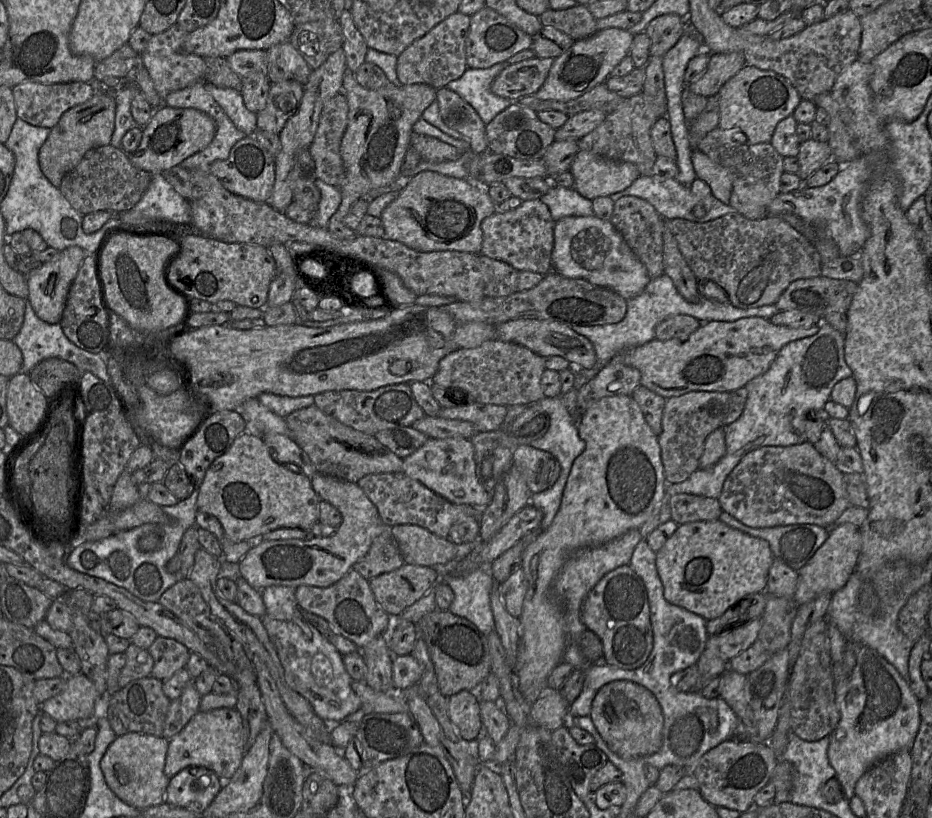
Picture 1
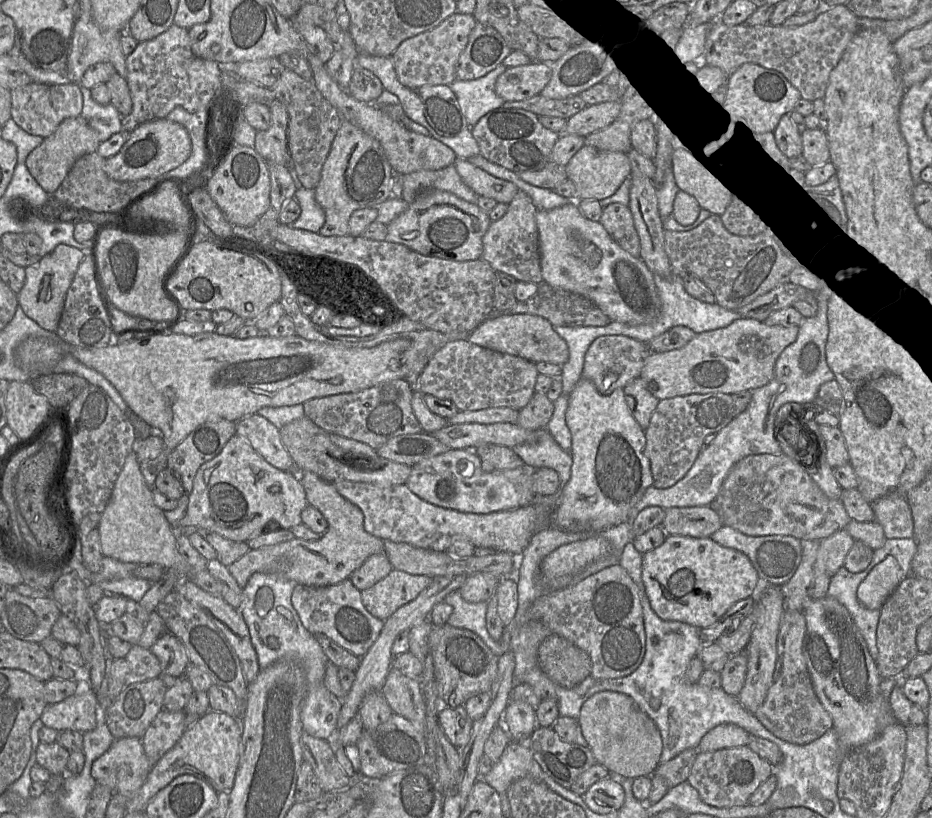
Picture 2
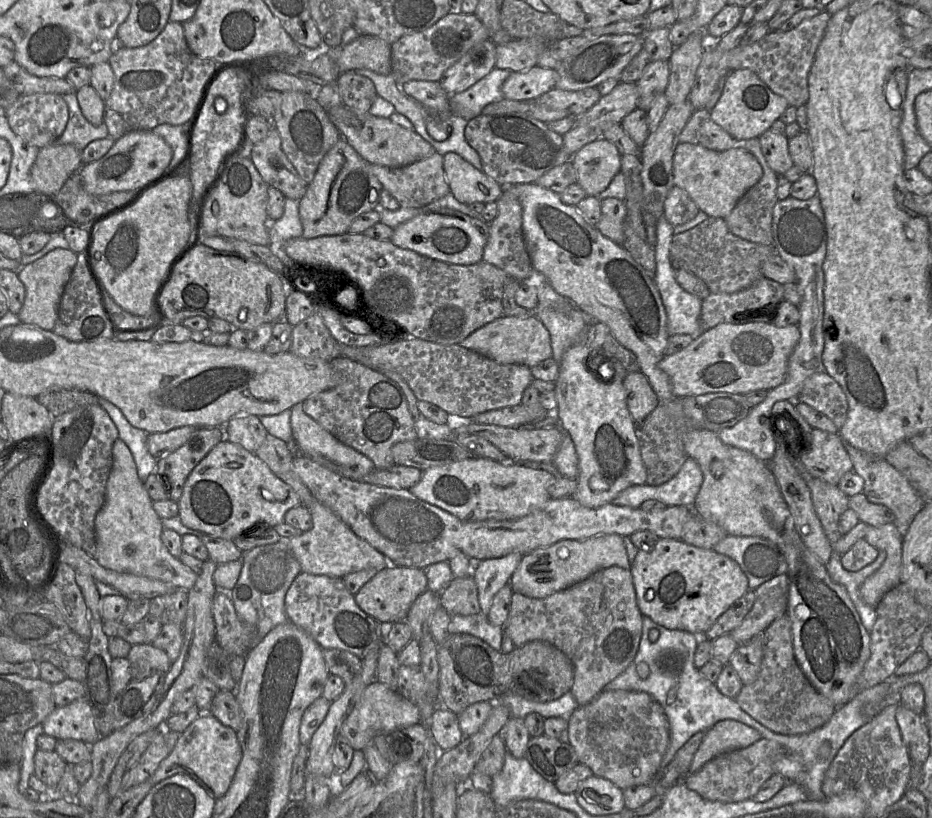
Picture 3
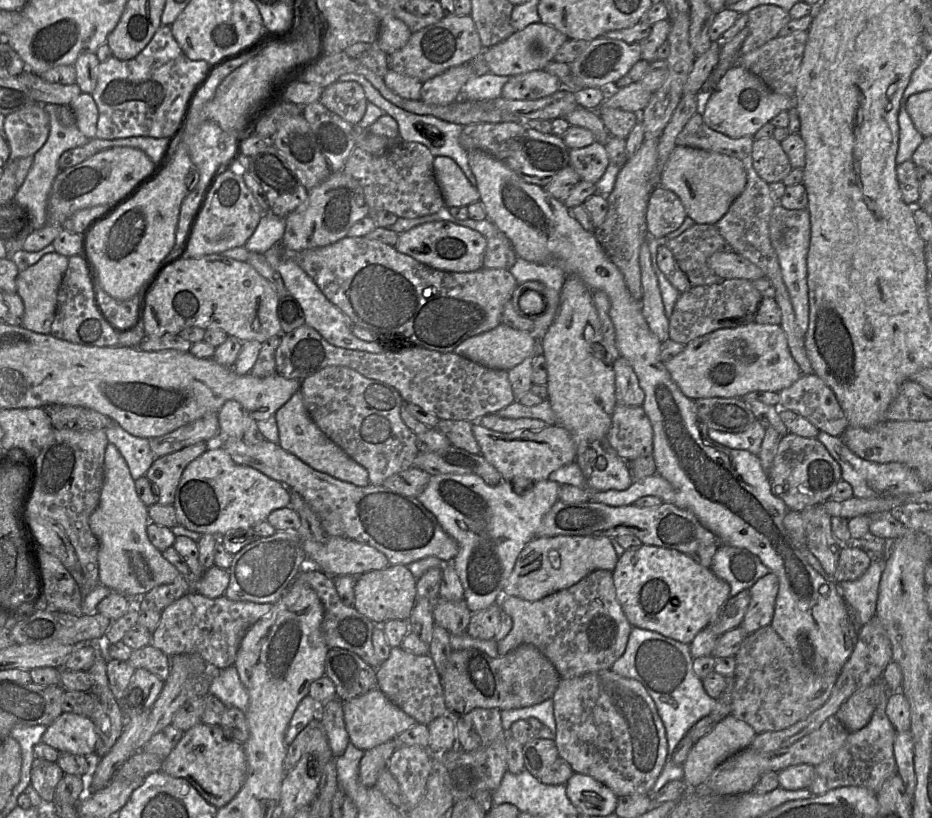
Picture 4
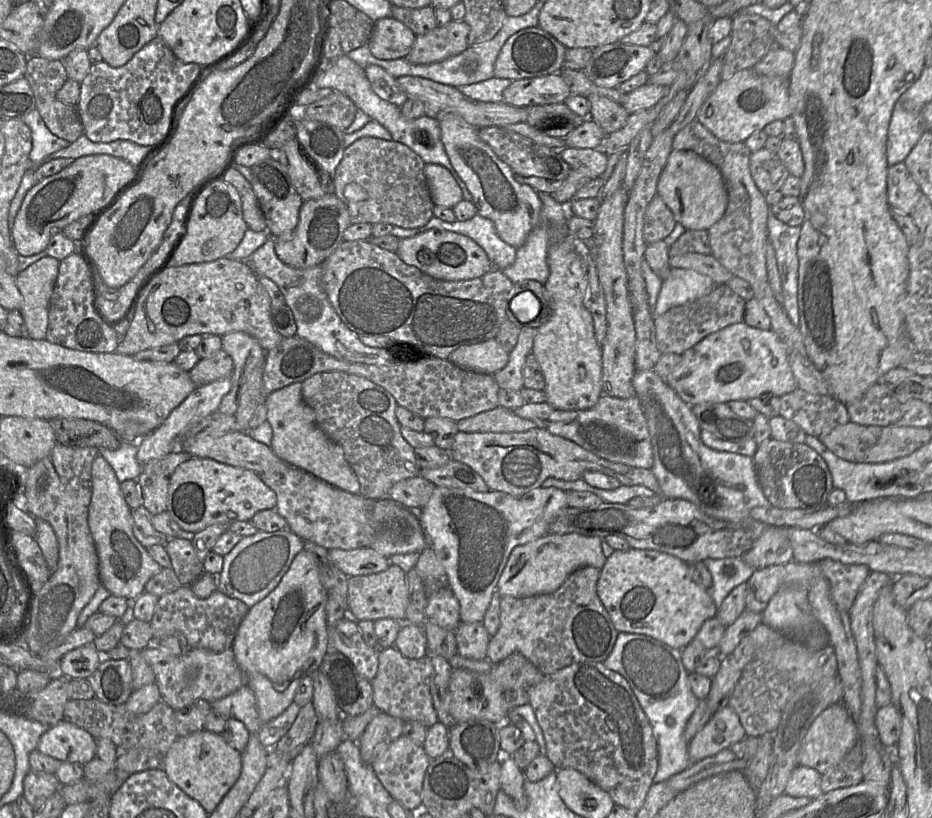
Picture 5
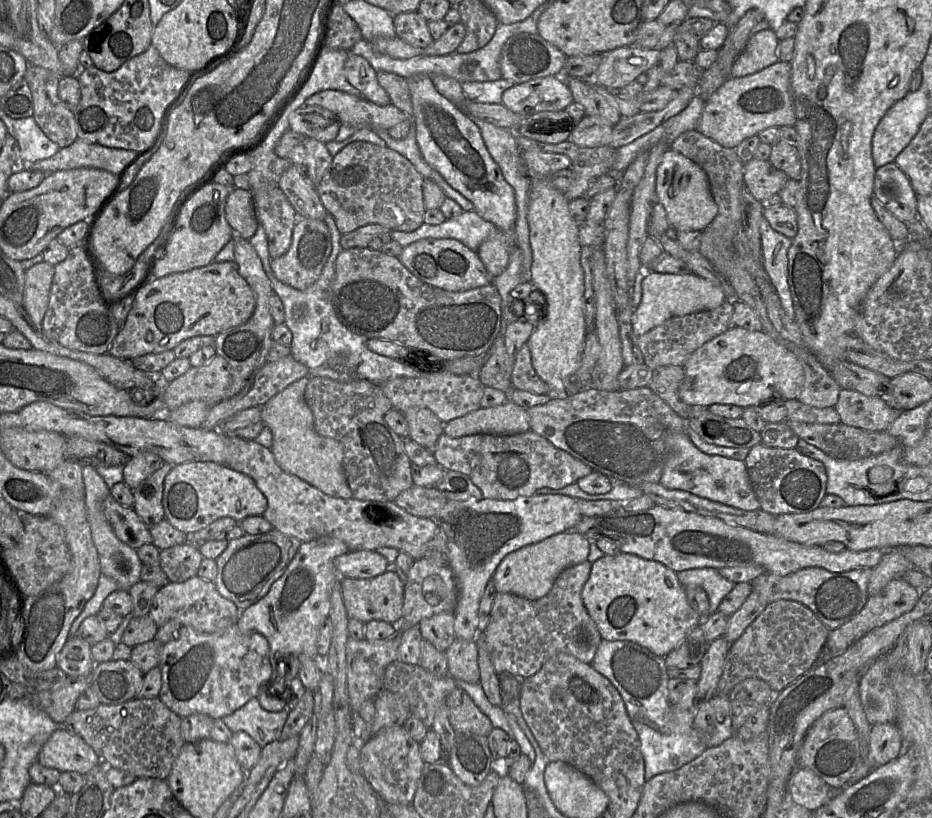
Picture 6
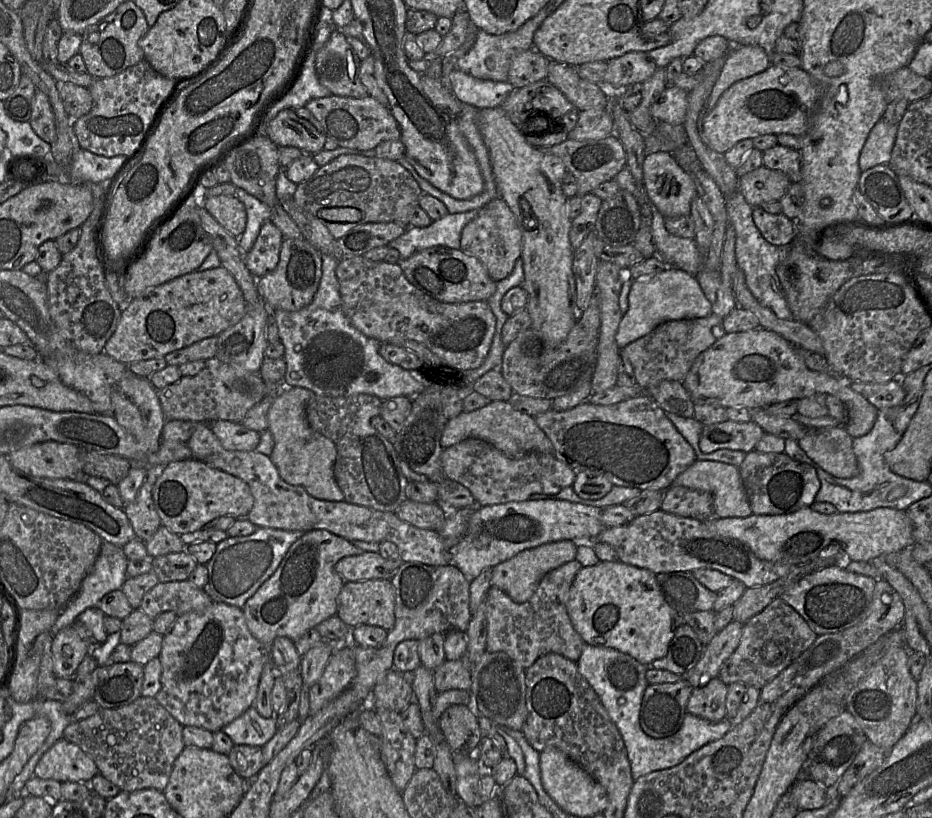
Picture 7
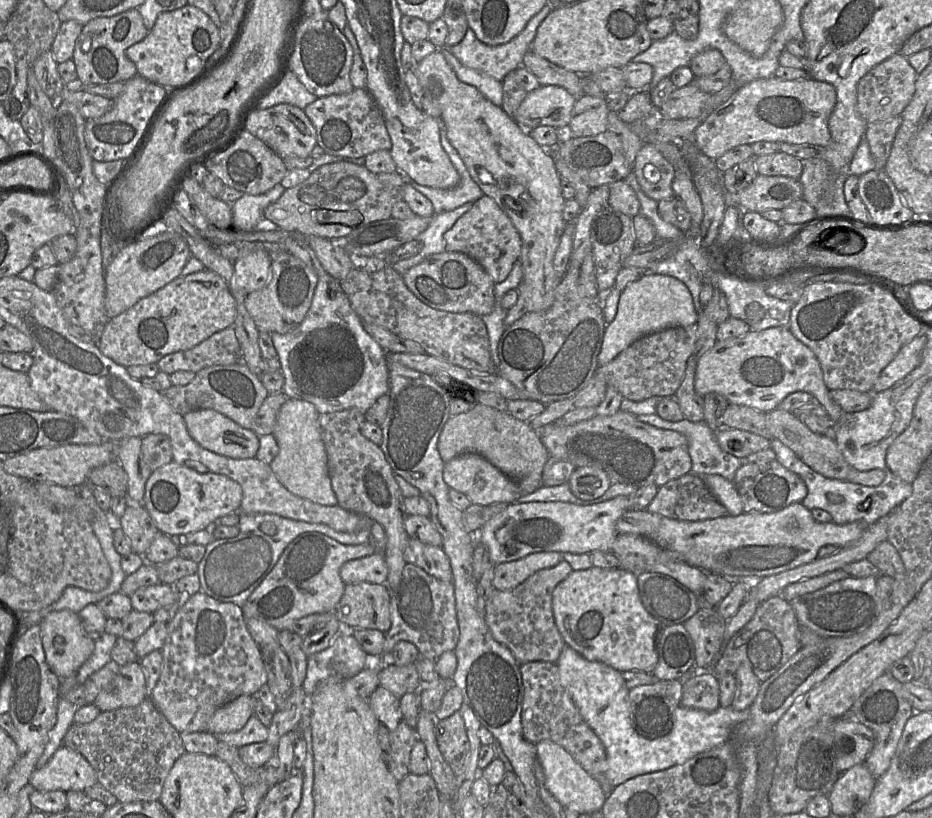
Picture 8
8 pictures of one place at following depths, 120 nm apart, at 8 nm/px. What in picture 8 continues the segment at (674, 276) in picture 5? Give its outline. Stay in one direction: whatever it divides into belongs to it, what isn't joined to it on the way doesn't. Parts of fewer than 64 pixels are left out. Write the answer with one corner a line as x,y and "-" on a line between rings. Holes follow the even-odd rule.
653,274
629,283
621,292
617,314
614,320
607,324
604,332
601,351
598,355
598,366
604,366
616,358
623,350
632,345
635,341
656,332
668,328
686,327
697,323
699,314
695,308
692,295
688,287
672,276

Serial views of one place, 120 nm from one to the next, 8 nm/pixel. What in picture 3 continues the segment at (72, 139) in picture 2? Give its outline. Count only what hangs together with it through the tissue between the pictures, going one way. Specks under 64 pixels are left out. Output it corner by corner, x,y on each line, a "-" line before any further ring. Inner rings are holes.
53,142
40,148
31,167
36,191
55,196
69,177
82,166
81,150
72,144

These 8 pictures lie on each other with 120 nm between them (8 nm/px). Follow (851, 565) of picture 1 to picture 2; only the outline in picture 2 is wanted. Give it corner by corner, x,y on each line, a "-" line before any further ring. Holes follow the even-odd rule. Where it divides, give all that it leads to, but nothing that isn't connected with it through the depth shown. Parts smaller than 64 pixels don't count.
843,528
820,541
817,559
815,562
815,572
827,572
832,576
844,565
845,558
855,542
855,538
847,528

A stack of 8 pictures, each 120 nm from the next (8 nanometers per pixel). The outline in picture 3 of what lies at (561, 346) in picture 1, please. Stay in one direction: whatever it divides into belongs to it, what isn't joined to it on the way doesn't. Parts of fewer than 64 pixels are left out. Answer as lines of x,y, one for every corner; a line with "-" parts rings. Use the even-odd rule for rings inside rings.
502,316
470,334
461,343
462,347
484,355
500,364
518,364
532,368
552,358
550,334
544,324
535,316

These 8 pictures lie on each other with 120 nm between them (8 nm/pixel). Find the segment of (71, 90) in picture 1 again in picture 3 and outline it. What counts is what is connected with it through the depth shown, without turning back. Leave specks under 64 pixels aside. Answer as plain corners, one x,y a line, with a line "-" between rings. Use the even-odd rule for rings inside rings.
36,93
21,95
5,115
13,132
25,143
43,148
62,135
69,110
63,95

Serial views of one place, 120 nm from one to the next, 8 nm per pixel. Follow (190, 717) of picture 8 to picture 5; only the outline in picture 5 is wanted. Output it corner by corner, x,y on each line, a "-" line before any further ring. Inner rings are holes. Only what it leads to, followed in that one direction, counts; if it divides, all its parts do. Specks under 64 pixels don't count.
151,644
140,651
155,673
160,698
174,712
183,709
199,699
212,703
246,684
232,647
214,652
205,648
191,648
185,654
176,656
158,645

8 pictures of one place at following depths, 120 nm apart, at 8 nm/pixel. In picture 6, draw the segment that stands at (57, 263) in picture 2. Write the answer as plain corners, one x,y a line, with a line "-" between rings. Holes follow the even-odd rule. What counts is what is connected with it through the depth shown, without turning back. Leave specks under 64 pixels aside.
42,261
25,271
22,305
32,322
41,328
49,303
54,267

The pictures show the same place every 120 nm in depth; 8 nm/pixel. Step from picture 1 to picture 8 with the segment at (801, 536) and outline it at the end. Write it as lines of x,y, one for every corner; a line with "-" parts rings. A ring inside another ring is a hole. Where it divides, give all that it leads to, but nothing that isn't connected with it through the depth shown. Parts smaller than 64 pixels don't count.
644,572
637,581
644,608
664,627
683,624
700,610
698,594
672,576

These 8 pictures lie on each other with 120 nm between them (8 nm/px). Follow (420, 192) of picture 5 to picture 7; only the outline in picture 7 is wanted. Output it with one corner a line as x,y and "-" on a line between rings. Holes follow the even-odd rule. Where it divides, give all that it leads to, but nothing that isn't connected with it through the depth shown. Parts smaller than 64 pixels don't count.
342,154
298,184
293,200
303,211
314,216
320,209
327,207
348,206
361,210
362,218
358,222
324,222
331,235
339,239
358,225
370,222
396,222
407,228
412,227
409,223
412,210
418,205
422,193
413,176
398,161

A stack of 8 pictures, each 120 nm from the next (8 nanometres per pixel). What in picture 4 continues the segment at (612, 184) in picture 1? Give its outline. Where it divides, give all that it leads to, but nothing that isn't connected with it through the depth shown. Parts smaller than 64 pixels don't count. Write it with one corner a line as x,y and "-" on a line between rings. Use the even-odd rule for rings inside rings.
596,141
579,149
569,149
569,163
581,181
596,184
605,173
610,160
602,142

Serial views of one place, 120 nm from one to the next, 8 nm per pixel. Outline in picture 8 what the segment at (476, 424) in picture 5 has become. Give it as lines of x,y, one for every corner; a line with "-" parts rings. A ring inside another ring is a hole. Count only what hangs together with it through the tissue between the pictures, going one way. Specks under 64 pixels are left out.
478,403
467,412
449,417
439,436
437,448
444,463
463,453
483,456
517,483
521,495
532,493
542,486
542,471
550,457
538,431
528,422
516,419
508,411

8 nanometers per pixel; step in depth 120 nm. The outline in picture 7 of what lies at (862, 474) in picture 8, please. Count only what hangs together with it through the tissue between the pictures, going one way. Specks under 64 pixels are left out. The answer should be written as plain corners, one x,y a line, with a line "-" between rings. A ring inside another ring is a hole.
844,426
831,428
810,428
806,435
798,440
799,446
823,470
836,478
853,478
859,474
859,466
852,447
853,437

